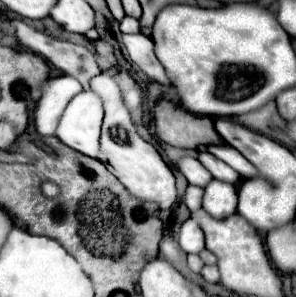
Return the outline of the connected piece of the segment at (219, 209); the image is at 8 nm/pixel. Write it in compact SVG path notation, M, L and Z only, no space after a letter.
M212 180L204 188L204 200L202 202L204 202L202 208L210 216L214 216L214 218L228 218L230 214L236 212L236 204L238 204L236 186L228 184L228 182Z

